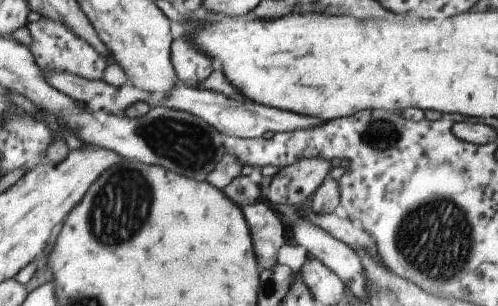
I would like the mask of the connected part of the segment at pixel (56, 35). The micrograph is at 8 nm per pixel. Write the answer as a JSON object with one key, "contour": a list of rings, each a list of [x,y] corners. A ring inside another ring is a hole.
{"contour":[[[41,17],[36,22],[28,23],[27,28],[33,38],[29,47],[36,62],[45,72],[69,72],[88,80],[103,79],[103,71],[107,69],[110,61],[101,56],[94,46],[81,39],[81,36],[70,30],[64,23]]]}

